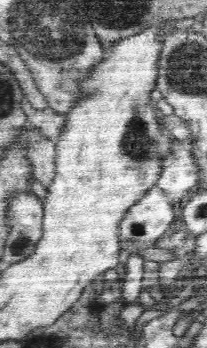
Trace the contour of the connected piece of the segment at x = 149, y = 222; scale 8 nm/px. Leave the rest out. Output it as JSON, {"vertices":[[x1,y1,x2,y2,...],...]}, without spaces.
{"vertices":[[156,185,148,189,120,221,120,239,153,247,175,218,167,199,167,194]]}

